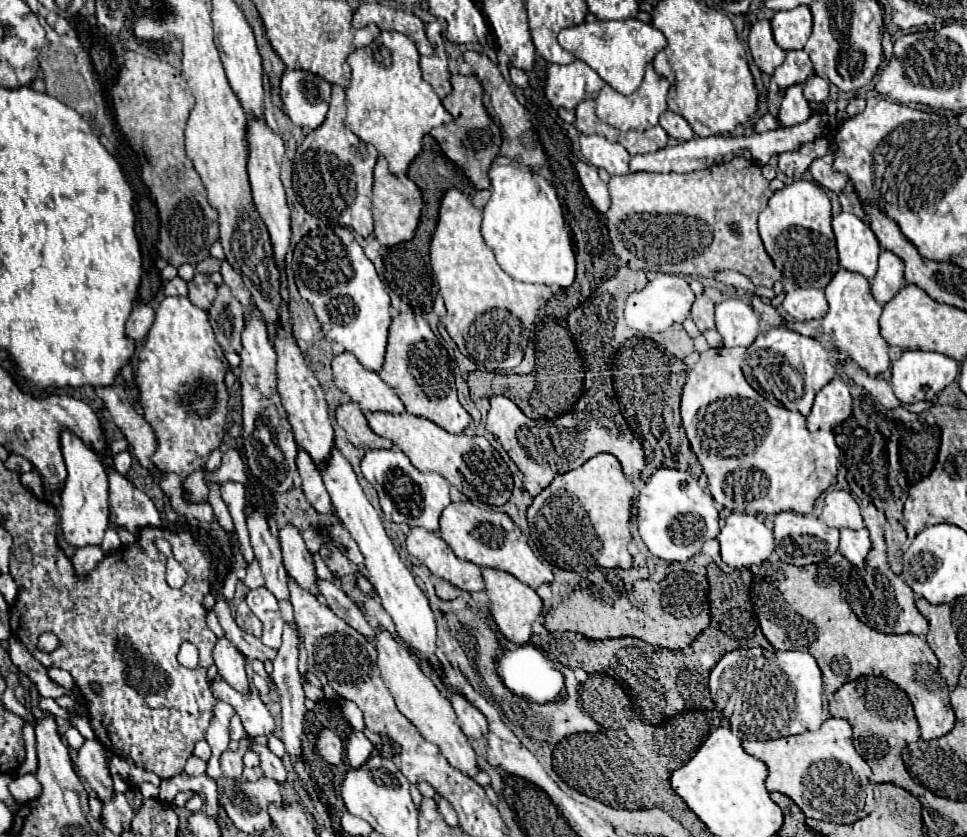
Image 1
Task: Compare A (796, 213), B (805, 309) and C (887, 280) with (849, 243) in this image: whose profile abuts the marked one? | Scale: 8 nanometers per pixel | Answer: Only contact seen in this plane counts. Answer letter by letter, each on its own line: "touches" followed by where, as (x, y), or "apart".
A: touches (835, 242)
B: apart
C: touches (877, 265)

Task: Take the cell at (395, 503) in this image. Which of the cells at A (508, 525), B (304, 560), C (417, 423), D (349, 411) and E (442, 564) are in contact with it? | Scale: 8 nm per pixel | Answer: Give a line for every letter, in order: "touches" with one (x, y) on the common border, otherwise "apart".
A: touches (440, 516)
B: apart
C: touches (420, 470)
D: touches (379, 448)
E: touches (424, 528)

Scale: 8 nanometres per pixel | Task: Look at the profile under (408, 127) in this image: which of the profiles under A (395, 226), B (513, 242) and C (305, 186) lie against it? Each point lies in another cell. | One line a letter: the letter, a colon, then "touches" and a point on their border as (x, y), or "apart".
A: touches (388, 166)
B: apart
C: touches (351, 129)

